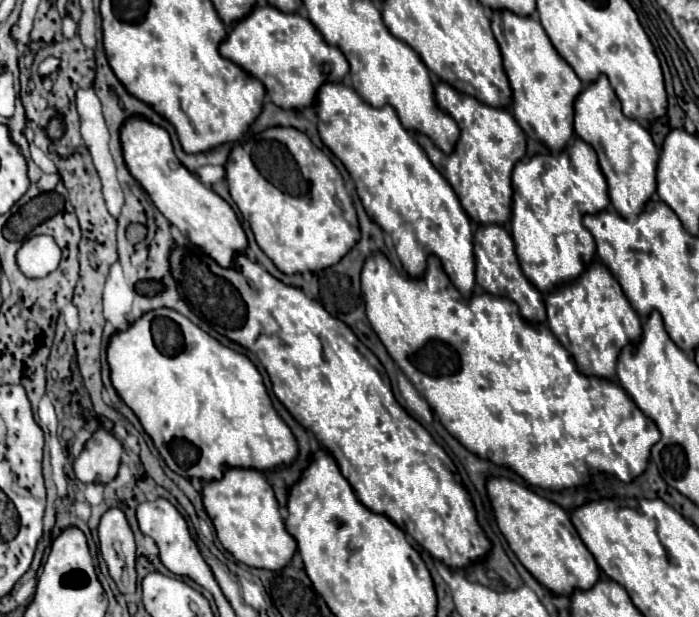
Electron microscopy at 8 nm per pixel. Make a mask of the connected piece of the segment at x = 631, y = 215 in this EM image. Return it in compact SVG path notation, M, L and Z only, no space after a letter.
M602 74L598 80L584 86L574 102L574 132L586 140L598 154L598 164L608 182L608 196L616 212L626 220L636 220L644 204L654 194L654 172L658 150L650 132L634 118L622 114L620 100L616 98L608 78Z

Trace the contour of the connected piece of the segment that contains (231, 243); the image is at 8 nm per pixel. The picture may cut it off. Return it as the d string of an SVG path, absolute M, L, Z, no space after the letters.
M130 116L120 130L122 154L130 174L140 182L140 186L148 192L154 206L174 224L180 232L184 232L194 246L202 248L208 256L212 256L220 266L234 266L234 252L244 252L248 246L246 234L236 218L234 210L226 200L222 200L212 188L208 188L196 174L192 174L174 154L170 134L152 124L144 116Z

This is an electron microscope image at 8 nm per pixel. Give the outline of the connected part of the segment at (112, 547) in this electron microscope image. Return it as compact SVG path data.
M110 508L98 526L100 552L120 592L134 592L137 584L136 542L126 516Z

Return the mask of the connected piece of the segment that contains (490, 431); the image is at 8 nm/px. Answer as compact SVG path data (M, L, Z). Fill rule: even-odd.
M374 252L366 258L366 262L362 266L362 294L366 300L366 316L368 316L374 332L378 334L382 344L386 346L388 354L392 356L392 360L400 366L400 370L416 386L416 390L426 398L426 402L430 404L430 408L434 410L438 420L444 424L444 428L470 452L478 454L480 458L488 458L494 464L510 466L528 484L540 486L540 488L550 488L550 490L562 490L562 488L574 488L578 484L586 484L590 472L598 472L598 470L616 474L624 482L630 482L644 472L648 456L650 456L650 448L652 448L652 444L658 442L658 436L660 436L656 424L634 404L634 400L624 392L624 388L618 382L598 378L598 376L584 376L576 368L576 362L566 352L566 348L562 348L562 344L558 344L558 338L550 332L550 328L540 322L528 324L528 320L522 318L516 302L512 302L510 298L494 296L488 292L472 294L470 298L464 298L454 288L454 284L450 282L446 272L442 270L442 264L436 256L428 256L428 264L426 264L424 274L420 278L412 278L412 276L406 276L404 272L400 274L400 270L394 268L394 264L390 262L390 258L384 252Z

